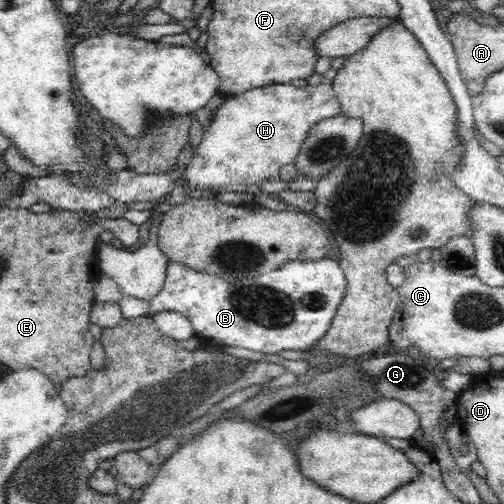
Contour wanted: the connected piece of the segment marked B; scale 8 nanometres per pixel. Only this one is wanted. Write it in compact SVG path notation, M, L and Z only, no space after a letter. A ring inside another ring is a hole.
M314 259L312 262L288 262L268 274L262 276L250 276L226 281L226 278L208 277L204 273L198 273L194 269L183 267L180 263L168 263L163 289L151 300L142 301L123 294L119 305L123 312L123 320L144 316L144 314L158 314L160 310L175 310L186 316L189 327L193 328L199 336L208 338L211 345L219 348L224 346L238 346L246 350L254 350L262 354L276 354L282 350L308 350L312 345L324 336L330 320L334 316L346 292L346 279L338 262L329 259Z

